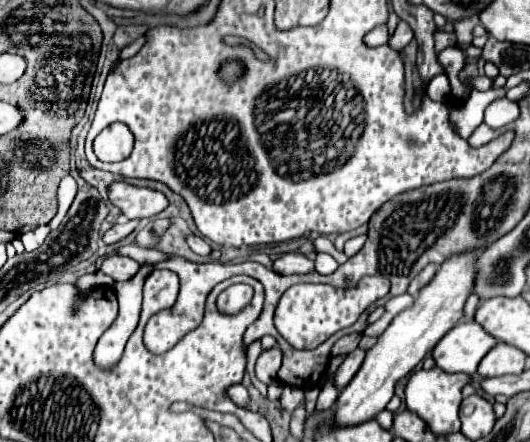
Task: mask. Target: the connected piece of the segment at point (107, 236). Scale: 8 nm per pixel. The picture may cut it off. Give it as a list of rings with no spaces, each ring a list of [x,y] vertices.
[[[128,221],[128,223],[114,223],[106,233],[104,233],[104,243],[110,245],[110,243],[118,243],[122,241],[126,235],[130,235],[134,229],[136,229],[138,221]]]

